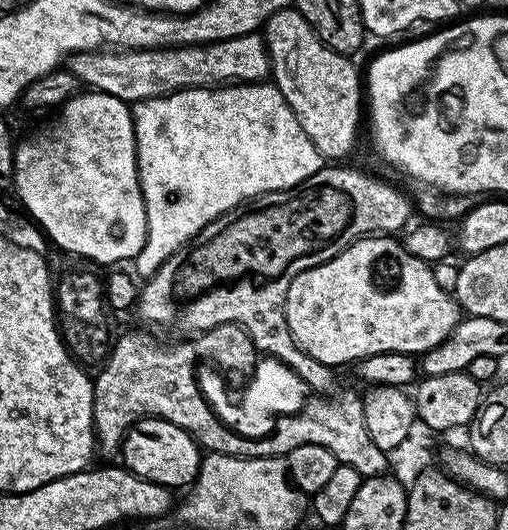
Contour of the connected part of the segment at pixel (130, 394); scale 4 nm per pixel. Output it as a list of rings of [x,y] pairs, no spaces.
[[[225,323],[213,331],[203,332],[197,339],[162,345],[152,339],[149,332],[142,331],[128,331],[119,338],[117,336],[101,366],[102,371],[93,380],[94,433],[101,456],[115,456],[121,450],[127,429],[138,419],[154,418],[172,421],[184,428],[209,452],[239,457],[284,457],[299,445],[316,444],[328,448],[339,464],[351,466],[363,477],[387,474],[387,452],[382,451],[368,433],[359,392],[335,392],[332,397],[334,404],[309,400],[301,412],[278,417],[269,434],[263,437],[242,436],[223,423],[205,400],[197,381],[196,361],[204,353],[209,353],[213,359],[211,362],[221,372],[228,373],[234,381],[240,381],[255,370],[258,358],[250,335],[234,323]]]

